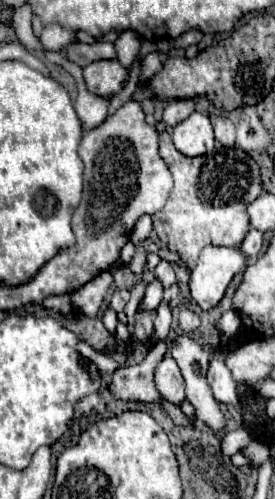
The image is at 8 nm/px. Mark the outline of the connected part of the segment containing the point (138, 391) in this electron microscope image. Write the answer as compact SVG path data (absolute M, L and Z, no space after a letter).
M160 340L140 364L116 370L110 382L110 392L120 400L140 400L160 404L164 398L156 390L154 370L164 358L166 350L168 350L166 340Z

